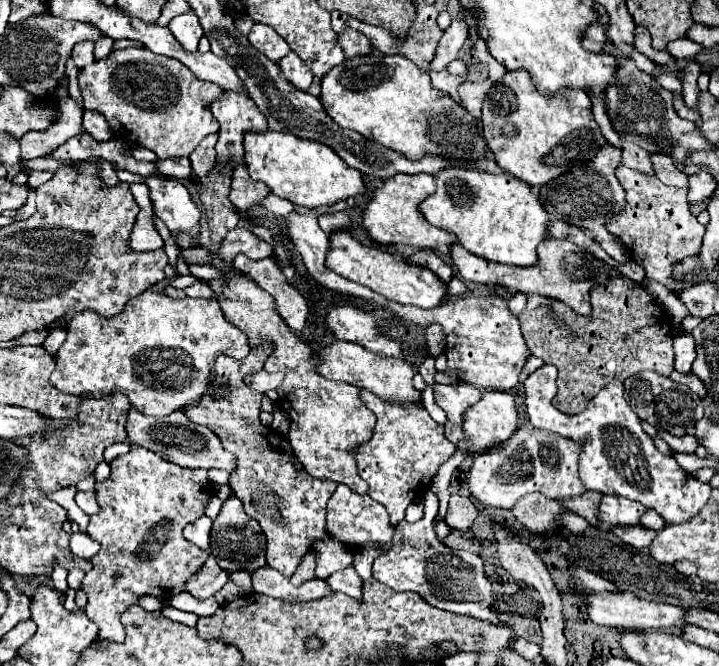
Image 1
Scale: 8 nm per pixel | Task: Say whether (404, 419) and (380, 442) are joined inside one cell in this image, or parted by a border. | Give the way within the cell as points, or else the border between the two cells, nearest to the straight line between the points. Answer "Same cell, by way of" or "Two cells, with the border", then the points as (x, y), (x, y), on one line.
Same cell, by way of (391, 435)

